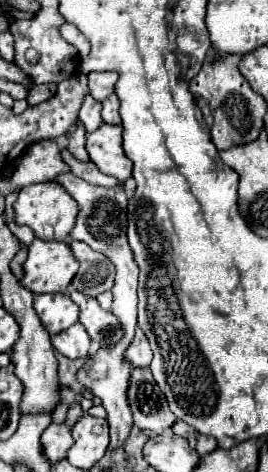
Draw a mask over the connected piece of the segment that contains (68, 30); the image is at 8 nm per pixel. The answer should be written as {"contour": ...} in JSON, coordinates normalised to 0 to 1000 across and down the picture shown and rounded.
{"contour":[[[243,49],[243,53],[228,57],[228,74],[235,74],[243,87],[257,87],[265,95],[287,100],[287,108],[295,108],[302,121],[317,121],[317,117],[332,112],[332,87],[310,78],[310,70],[302,70],[280,53]]]}

